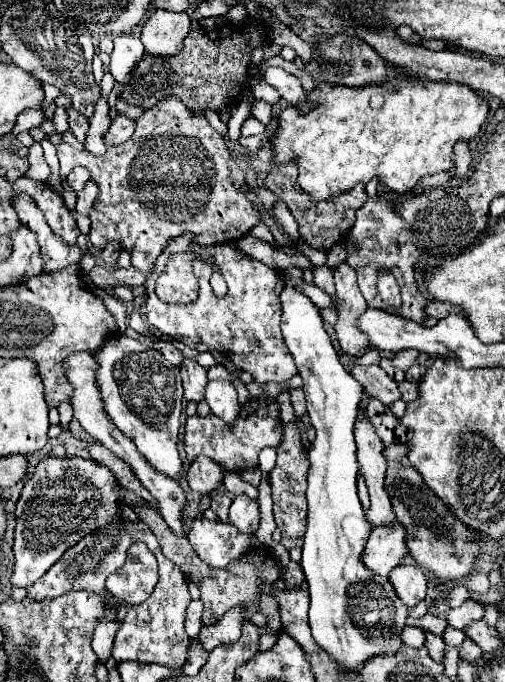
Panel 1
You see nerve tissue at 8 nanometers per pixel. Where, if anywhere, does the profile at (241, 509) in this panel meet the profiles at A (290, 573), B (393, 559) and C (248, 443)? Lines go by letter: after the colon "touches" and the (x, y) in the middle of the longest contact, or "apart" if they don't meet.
A: apart
B: apart
C: apart

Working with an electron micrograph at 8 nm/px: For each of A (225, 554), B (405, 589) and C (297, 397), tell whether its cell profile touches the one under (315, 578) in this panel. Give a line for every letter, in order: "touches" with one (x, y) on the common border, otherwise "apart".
A: apart
B: touches (396, 594)
C: touches (305, 400)

